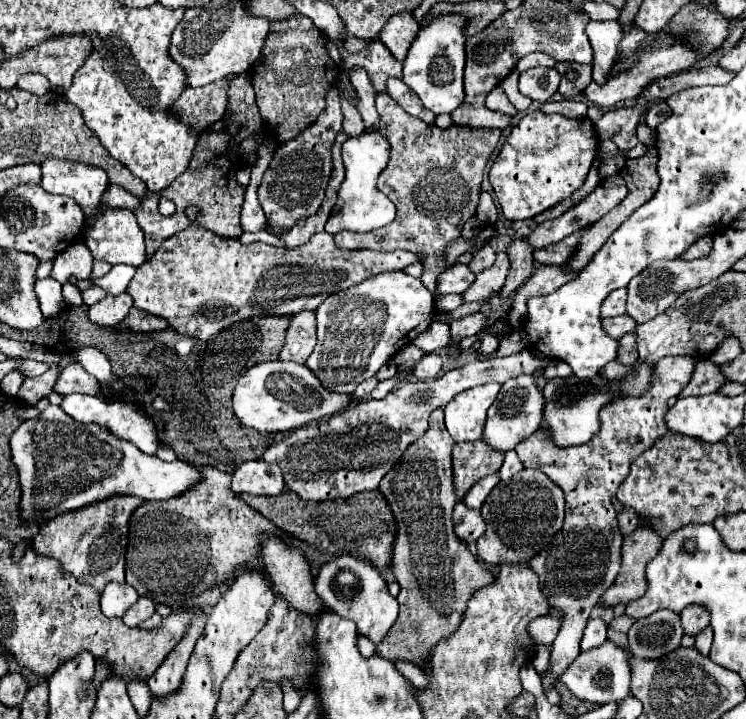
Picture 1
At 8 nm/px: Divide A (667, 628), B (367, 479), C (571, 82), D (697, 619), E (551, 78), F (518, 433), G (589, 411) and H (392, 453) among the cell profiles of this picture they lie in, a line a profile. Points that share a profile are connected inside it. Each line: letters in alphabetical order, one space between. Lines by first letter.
A
B H
C
D
E
F
G

